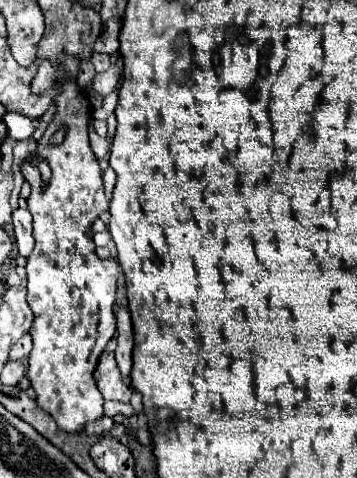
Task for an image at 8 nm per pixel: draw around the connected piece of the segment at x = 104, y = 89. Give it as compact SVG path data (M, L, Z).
M118 52L118 60L116 60L106 72L96 74L92 88L94 88L100 96L108 96L110 92L114 92L116 86L118 86L120 76L122 76L122 68L124 68L124 62L122 62L122 56L120 56L120 52Z

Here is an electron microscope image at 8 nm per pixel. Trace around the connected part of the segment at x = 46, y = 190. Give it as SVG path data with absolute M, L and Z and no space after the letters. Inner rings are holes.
M64 82L62 92L54 100L58 112L38 140L36 150L38 156L50 162L52 178L42 186L38 170L32 164L22 166L22 174L32 186L28 210L34 218L36 238L36 246L26 262L28 304L36 316L30 328L34 348L28 356L26 378L36 392L38 406L54 418L60 430L74 434L82 432L88 422L104 416L104 398L96 386L94 370L100 352L116 332L112 306L116 302L120 266L114 258L98 258L92 242L92 224L108 210L108 198L104 196L98 160L88 144L90 100L86 92L78 90L76 82ZM60 126L66 126L62 144L50 144L52 134Z

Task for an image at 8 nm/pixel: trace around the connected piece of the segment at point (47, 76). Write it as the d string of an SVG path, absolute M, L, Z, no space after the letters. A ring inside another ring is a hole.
M42 62L40 68L38 68L38 72L36 72L36 78L32 80L34 92L40 94L42 90L50 88L56 78L58 78L58 68L54 68L50 62Z

